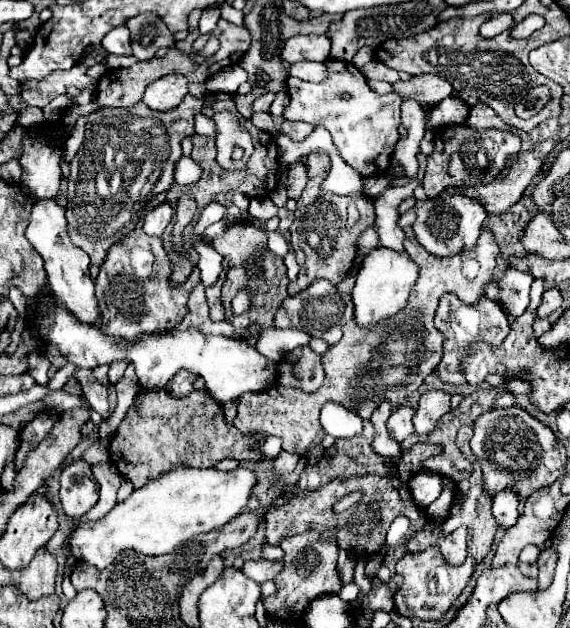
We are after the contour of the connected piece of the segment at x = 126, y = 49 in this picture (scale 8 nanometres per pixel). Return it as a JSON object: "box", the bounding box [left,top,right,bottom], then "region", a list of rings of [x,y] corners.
{"box":[101,26,133,56],"region":[[[125,26],[113,28],[101,42],[101,46],[115,56],[133,56],[131,44],[129,44],[129,30]]]}

